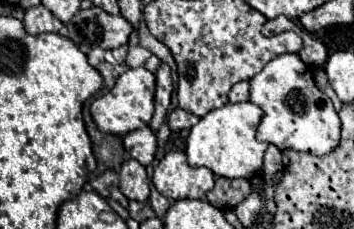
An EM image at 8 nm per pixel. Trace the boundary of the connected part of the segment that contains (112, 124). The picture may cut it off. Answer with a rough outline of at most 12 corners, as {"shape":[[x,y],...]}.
{"shape":[[122,73],[92,101],[102,133],[126,135],[150,123],[154,73]]}

